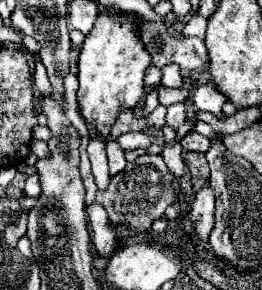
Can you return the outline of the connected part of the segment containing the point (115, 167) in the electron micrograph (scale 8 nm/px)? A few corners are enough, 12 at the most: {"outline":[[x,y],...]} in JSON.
{"outline":[[107,136],[107,158],[111,174],[125,168],[125,152],[117,138]]}

